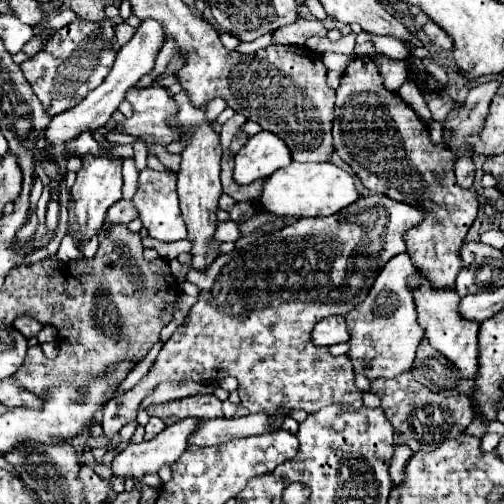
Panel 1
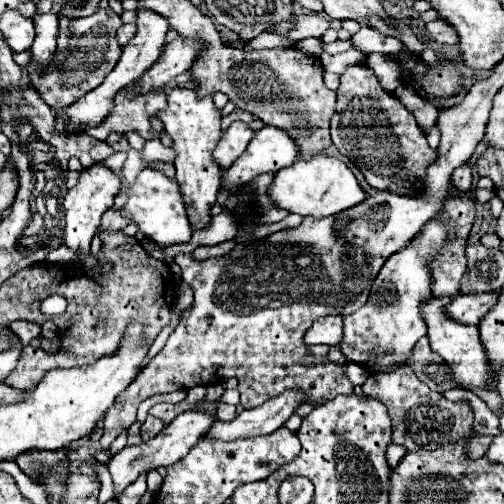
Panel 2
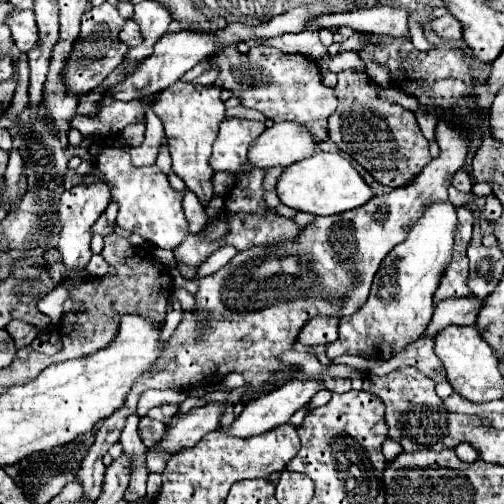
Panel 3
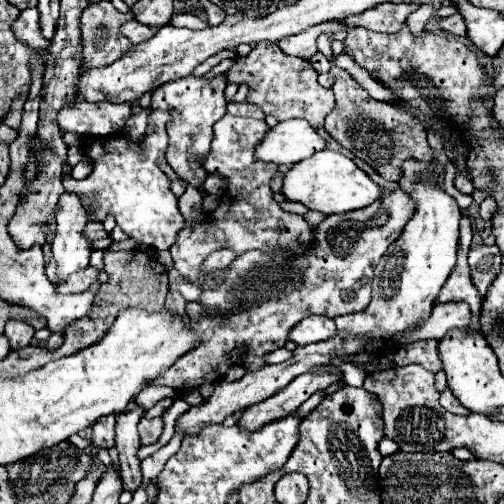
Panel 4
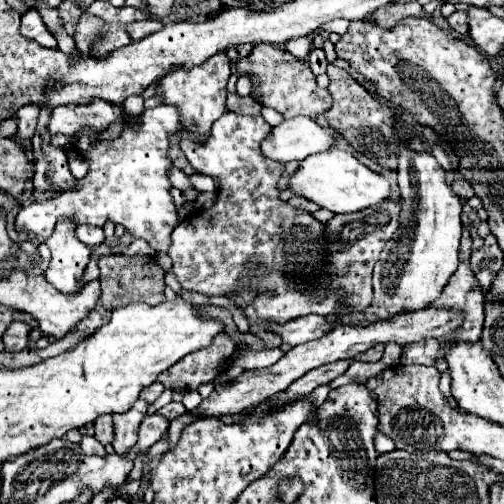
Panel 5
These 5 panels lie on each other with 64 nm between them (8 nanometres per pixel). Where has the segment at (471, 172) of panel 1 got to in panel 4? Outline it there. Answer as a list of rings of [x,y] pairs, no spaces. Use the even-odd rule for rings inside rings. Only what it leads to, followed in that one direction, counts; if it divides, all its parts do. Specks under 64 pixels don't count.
[[[462,172],[456,174],[454,186],[456,186],[460,192],[464,192],[464,194],[472,194],[472,192],[474,192],[474,186],[472,186],[472,182],[468,180],[468,174],[462,174]]]

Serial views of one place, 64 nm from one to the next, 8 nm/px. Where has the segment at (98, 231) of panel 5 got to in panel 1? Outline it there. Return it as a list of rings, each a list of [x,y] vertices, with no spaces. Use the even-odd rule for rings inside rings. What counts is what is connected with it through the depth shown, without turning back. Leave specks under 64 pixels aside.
[[[120,200],[116,202],[106,216],[106,222],[114,222],[114,224],[128,224],[136,218],[136,208],[132,208],[132,200]]]

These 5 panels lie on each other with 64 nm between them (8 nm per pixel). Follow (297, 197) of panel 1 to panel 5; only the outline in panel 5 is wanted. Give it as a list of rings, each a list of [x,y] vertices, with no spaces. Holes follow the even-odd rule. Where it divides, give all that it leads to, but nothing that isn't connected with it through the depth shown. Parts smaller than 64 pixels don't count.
[[[328,148],[302,160],[298,170],[290,178],[288,188],[296,196],[304,196],[306,200],[312,200],[320,208],[326,208],[334,214],[358,212],[374,204],[380,204],[390,196],[390,184],[384,176],[374,174],[364,164],[360,164],[352,154],[338,148]]]

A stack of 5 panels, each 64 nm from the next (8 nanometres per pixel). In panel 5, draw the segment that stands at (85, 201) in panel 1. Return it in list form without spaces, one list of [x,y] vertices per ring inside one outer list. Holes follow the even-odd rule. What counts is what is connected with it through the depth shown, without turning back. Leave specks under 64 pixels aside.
[[[62,218],[56,224],[52,238],[46,246],[52,252],[50,268],[46,270],[46,280],[60,292],[78,292],[78,280],[88,266],[90,248],[76,238],[76,222]]]

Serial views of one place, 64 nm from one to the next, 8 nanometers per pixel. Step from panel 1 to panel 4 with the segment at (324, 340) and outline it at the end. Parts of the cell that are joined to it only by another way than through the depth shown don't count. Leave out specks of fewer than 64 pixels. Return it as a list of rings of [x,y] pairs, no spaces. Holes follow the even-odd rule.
[[[308,316],[290,332],[290,340],[298,346],[330,340],[332,336],[336,336],[336,324],[328,316]]]

